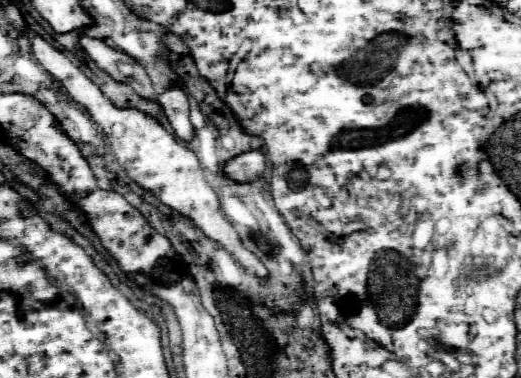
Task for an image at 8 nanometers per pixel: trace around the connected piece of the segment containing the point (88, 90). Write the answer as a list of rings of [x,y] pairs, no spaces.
[[[31,35],[31,43],[33,43],[33,53],[35,53],[37,61],[43,65],[43,69],[47,69],[61,83],[61,87],[67,91],[67,95],[73,101],[77,101],[81,107],[85,107],[89,111],[89,115],[95,119],[95,123],[109,137],[113,155],[117,157],[121,167],[129,173],[129,177],[135,183],[139,183],[143,189],[153,191],[165,205],[169,205],[177,213],[191,217],[191,221],[205,235],[209,235],[213,241],[223,245],[247,271],[251,271],[259,277],[267,275],[265,265],[259,261],[259,257],[255,253],[251,253],[243,247],[237,231],[221,213],[219,199],[217,199],[215,191],[207,185],[199,159],[191,149],[187,149],[177,139],[173,139],[153,117],[147,117],[135,109],[117,109],[101,93],[101,89],[81,73],[79,67],[75,67],[61,51],[57,51],[53,45],[49,45],[43,37]]]

